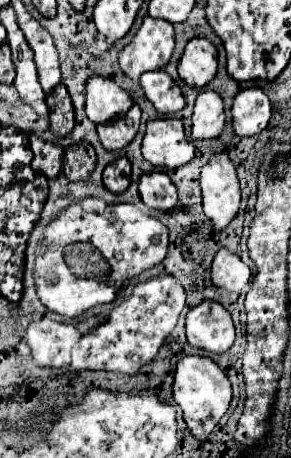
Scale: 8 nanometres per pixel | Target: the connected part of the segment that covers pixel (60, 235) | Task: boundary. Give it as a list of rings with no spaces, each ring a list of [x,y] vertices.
[[[80,200],[58,212],[46,226],[36,250],[36,292],[40,302],[66,318],[98,304],[114,302],[116,292],[144,270],[158,266],[168,250],[168,228],[132,204]]]

